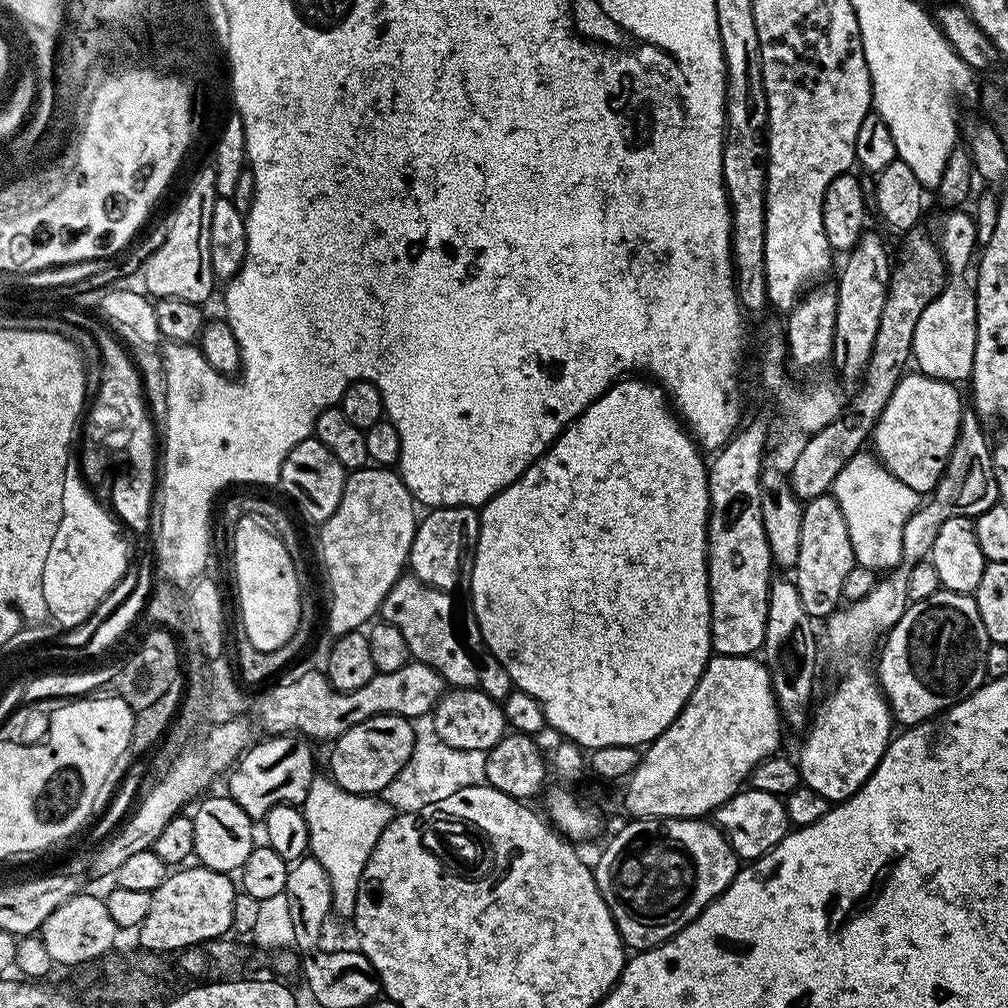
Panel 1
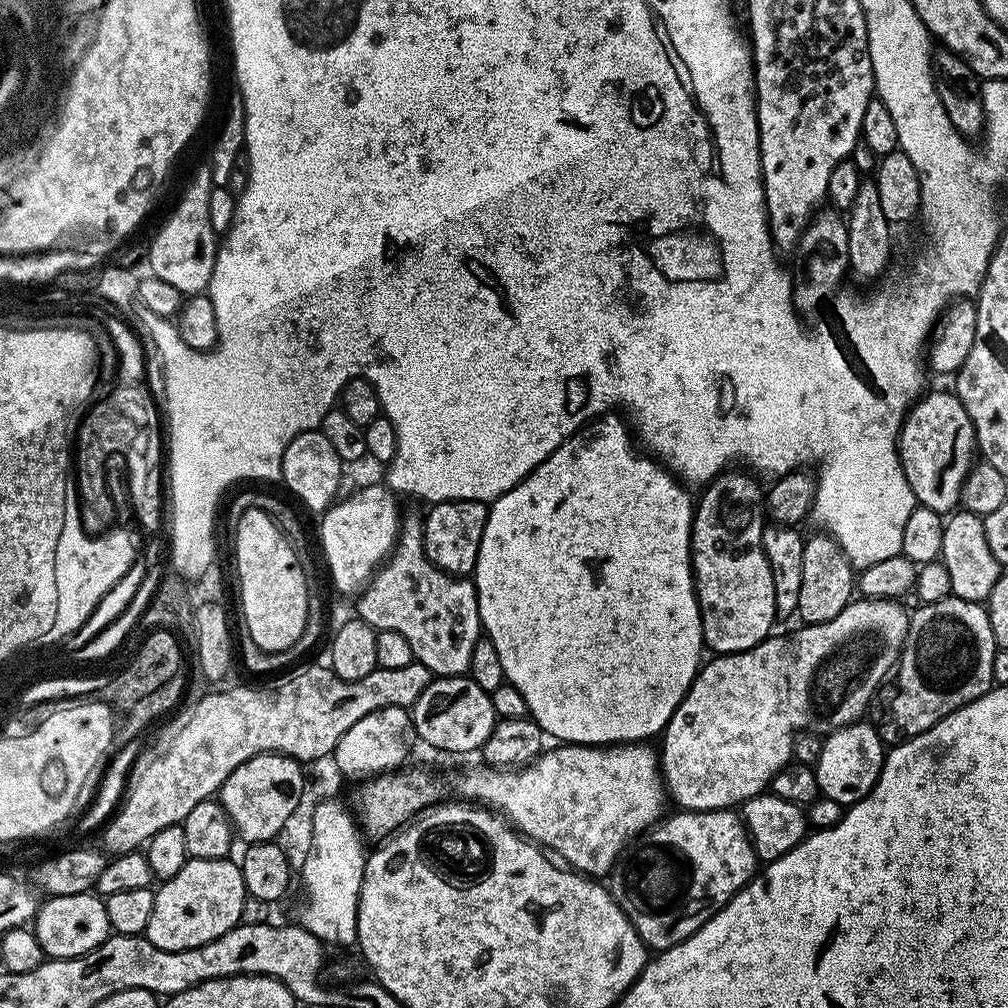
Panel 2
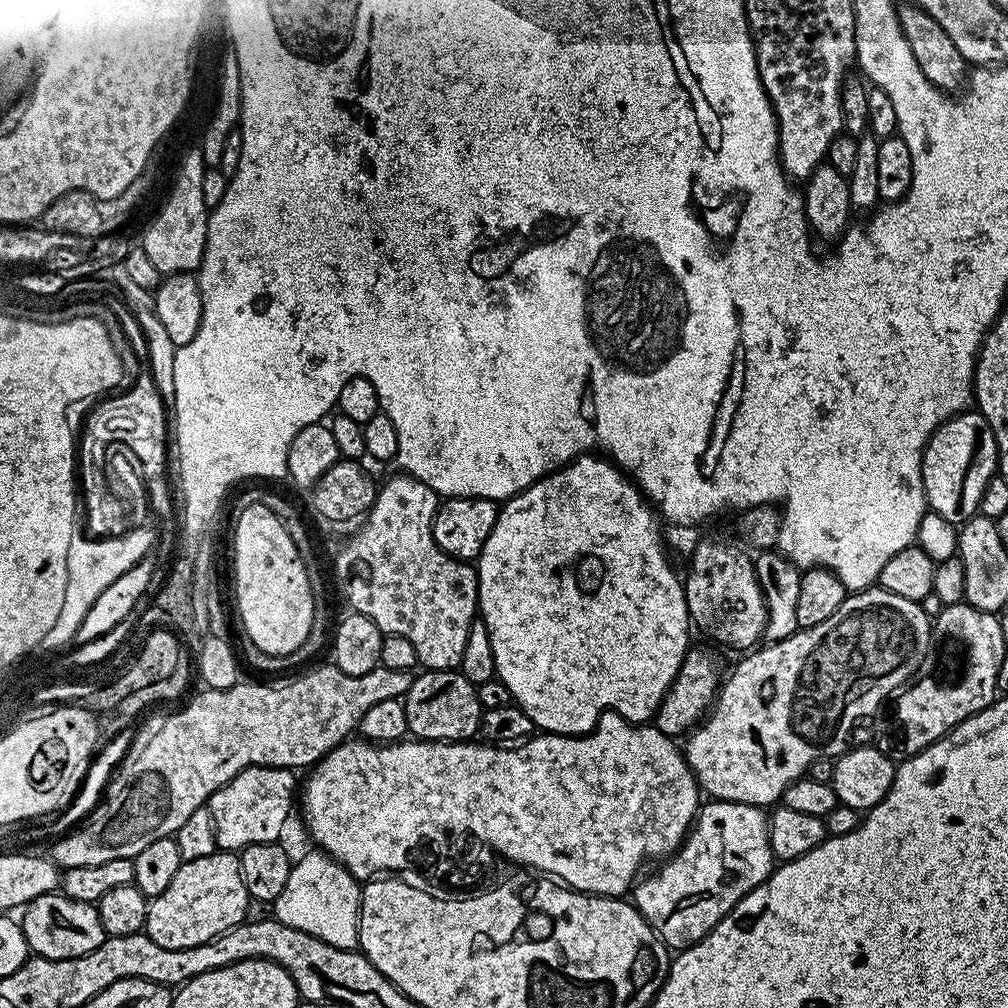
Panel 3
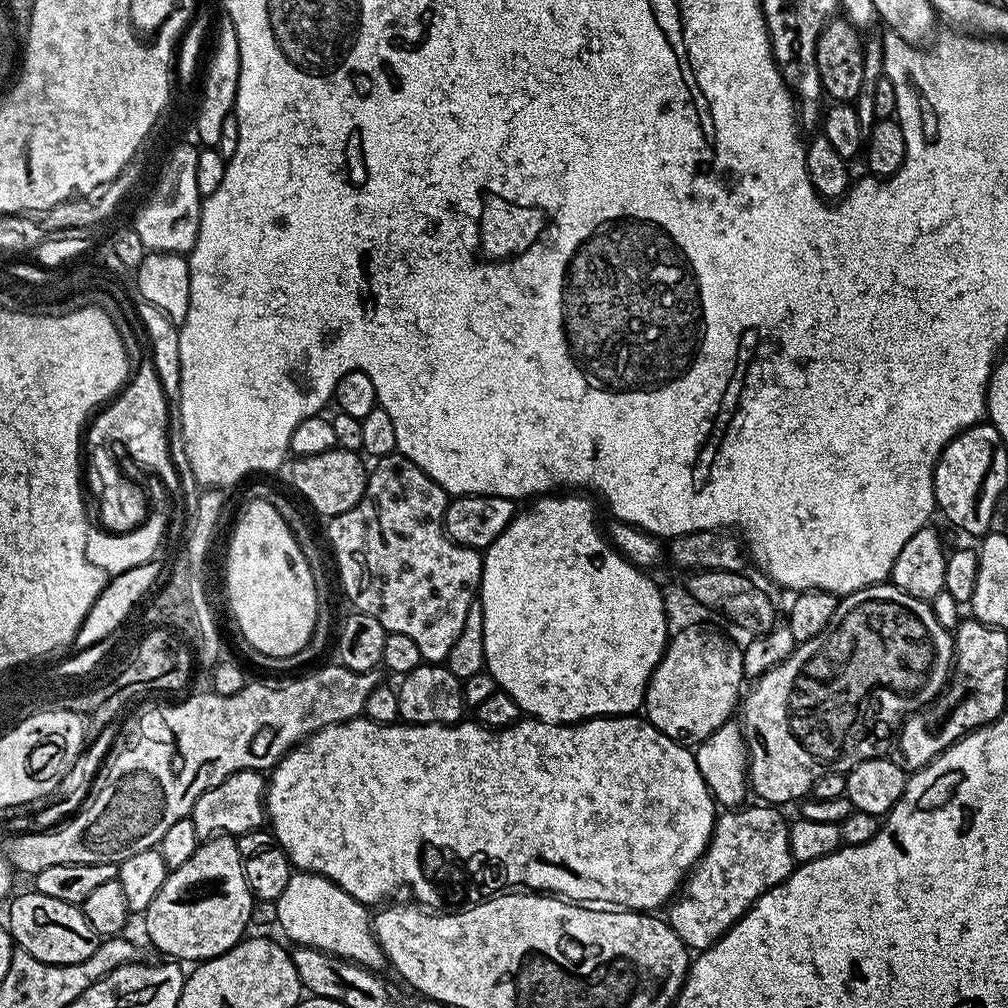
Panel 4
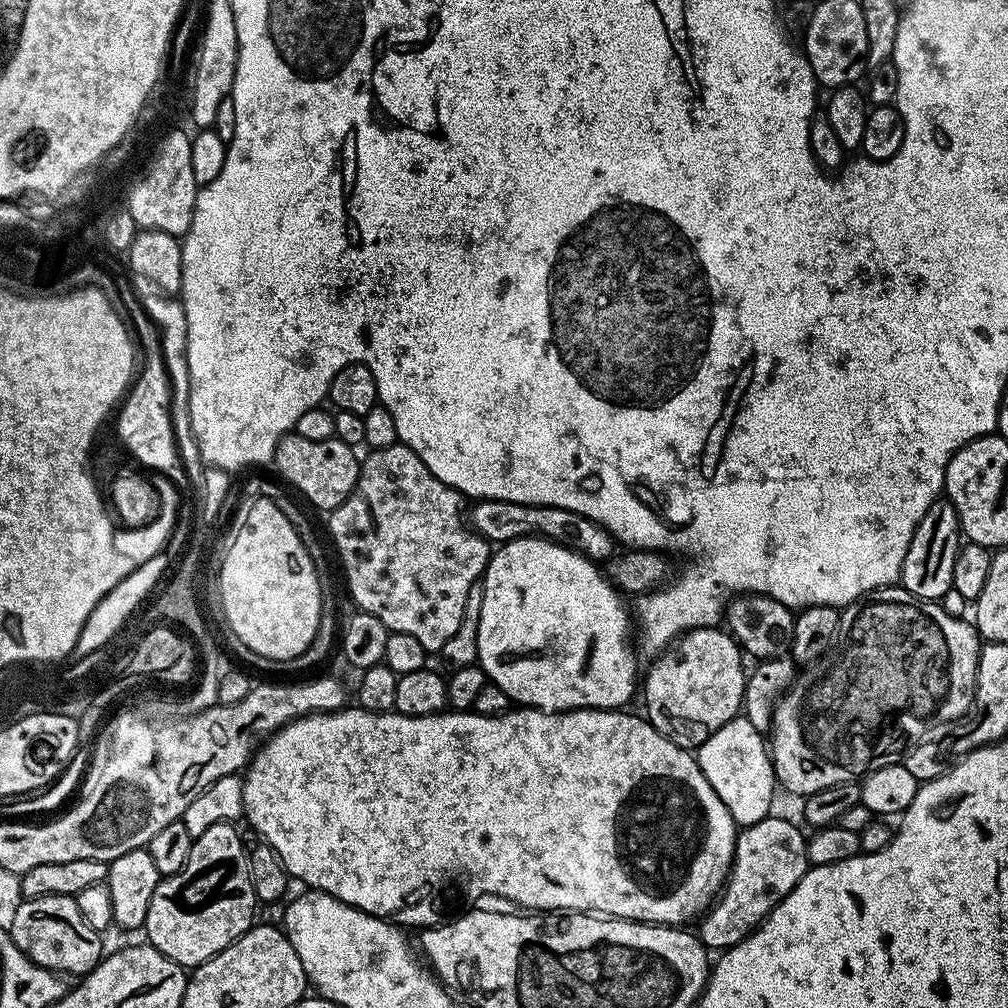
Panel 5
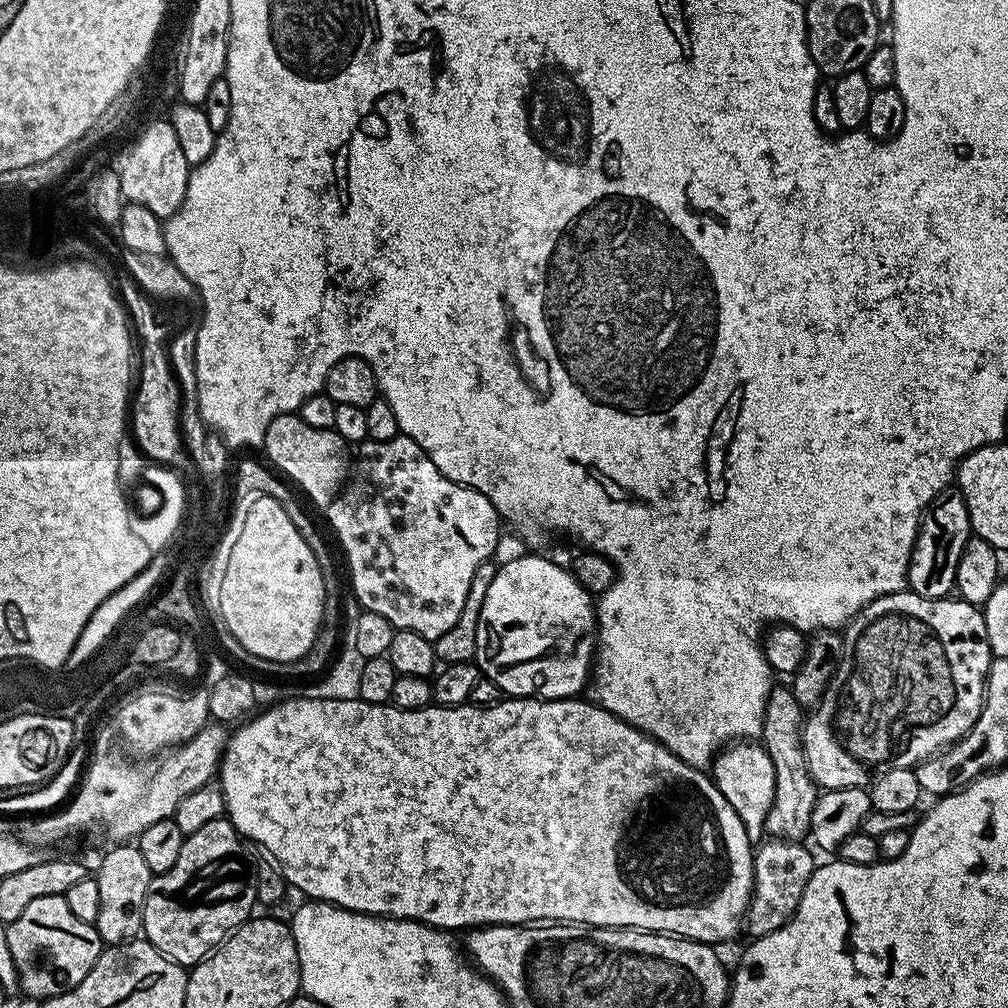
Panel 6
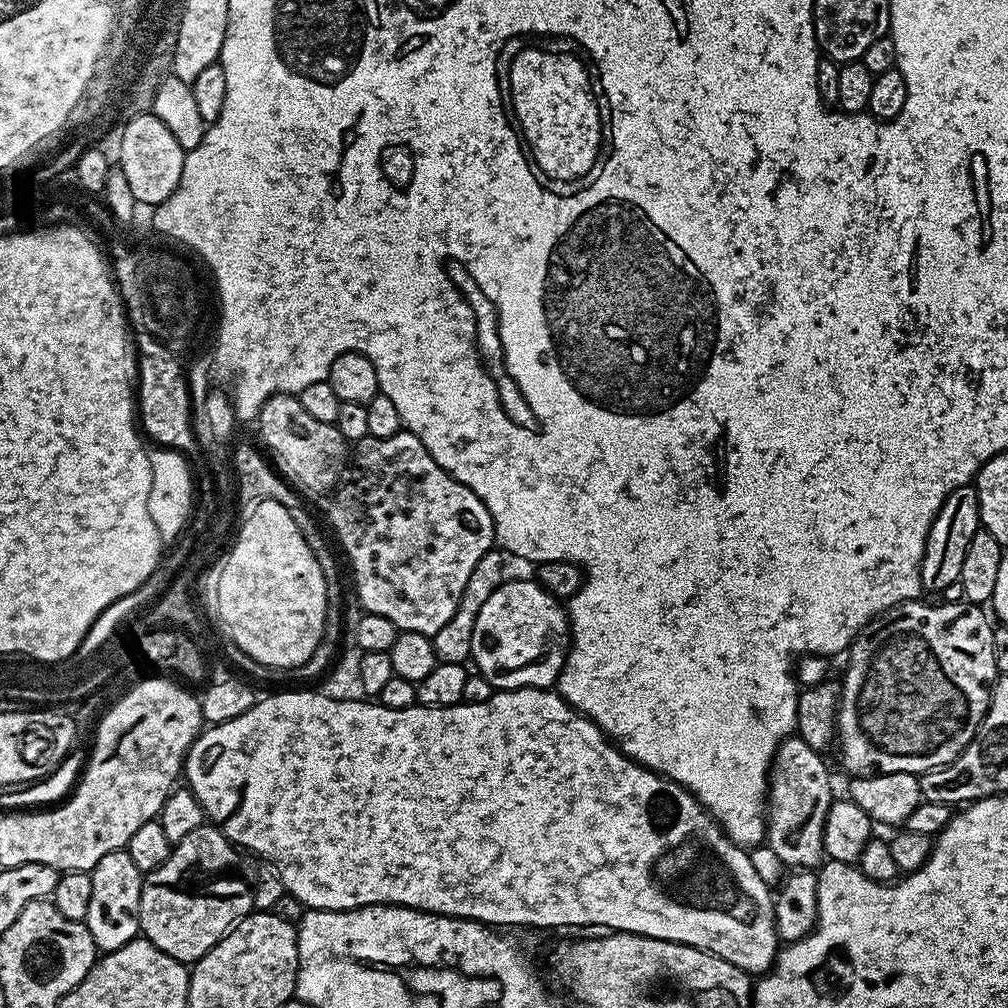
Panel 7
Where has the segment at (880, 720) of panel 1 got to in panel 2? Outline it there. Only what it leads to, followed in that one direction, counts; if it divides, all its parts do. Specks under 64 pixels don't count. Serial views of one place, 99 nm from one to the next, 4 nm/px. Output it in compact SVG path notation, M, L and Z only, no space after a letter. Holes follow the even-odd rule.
M864 723L847 724L837 732L827 733L820 745L820 757L814 766L821 793L845 806L857 804L866 798L866 794L870 794L884 765L885 741L881 740L879 731L873 725L871 728Z

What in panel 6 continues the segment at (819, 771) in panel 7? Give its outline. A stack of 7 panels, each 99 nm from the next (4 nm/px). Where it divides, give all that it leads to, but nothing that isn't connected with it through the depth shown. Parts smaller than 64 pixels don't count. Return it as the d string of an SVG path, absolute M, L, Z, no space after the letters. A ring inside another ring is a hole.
M773 687L764 711L764 725L759 739L774 766L774 798L765 820L767 835L781 840L803 841L809 835L811 814L818 797L818 786L812 781L804 754L804 722L806 716L794 698L791 687Z

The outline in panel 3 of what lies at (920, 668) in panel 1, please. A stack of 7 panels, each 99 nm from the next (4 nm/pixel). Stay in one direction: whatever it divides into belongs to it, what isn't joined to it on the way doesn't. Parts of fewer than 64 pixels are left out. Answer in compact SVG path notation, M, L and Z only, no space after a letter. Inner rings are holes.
M967 602L945 604L940 610L941 612L932 620L934 644L938 652L940 648L940 665L937 666L936 672L930 673L929 676L921 675L895 697L896 728L900 731L896 736L896 748L901 752L899 755L904 758L926 750L926 746L941 740L947 732L954 730L954 726L986 710L998 699L998 666L1002 666L1002 658L1006 655L999 615L972 608Z

